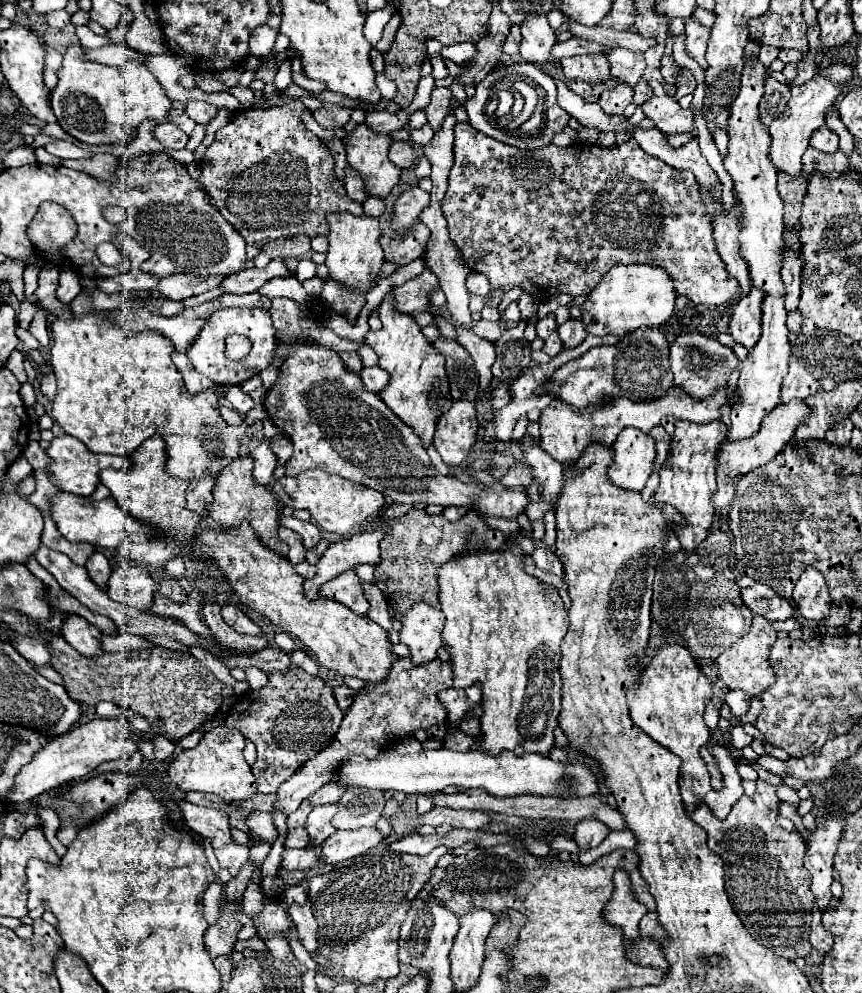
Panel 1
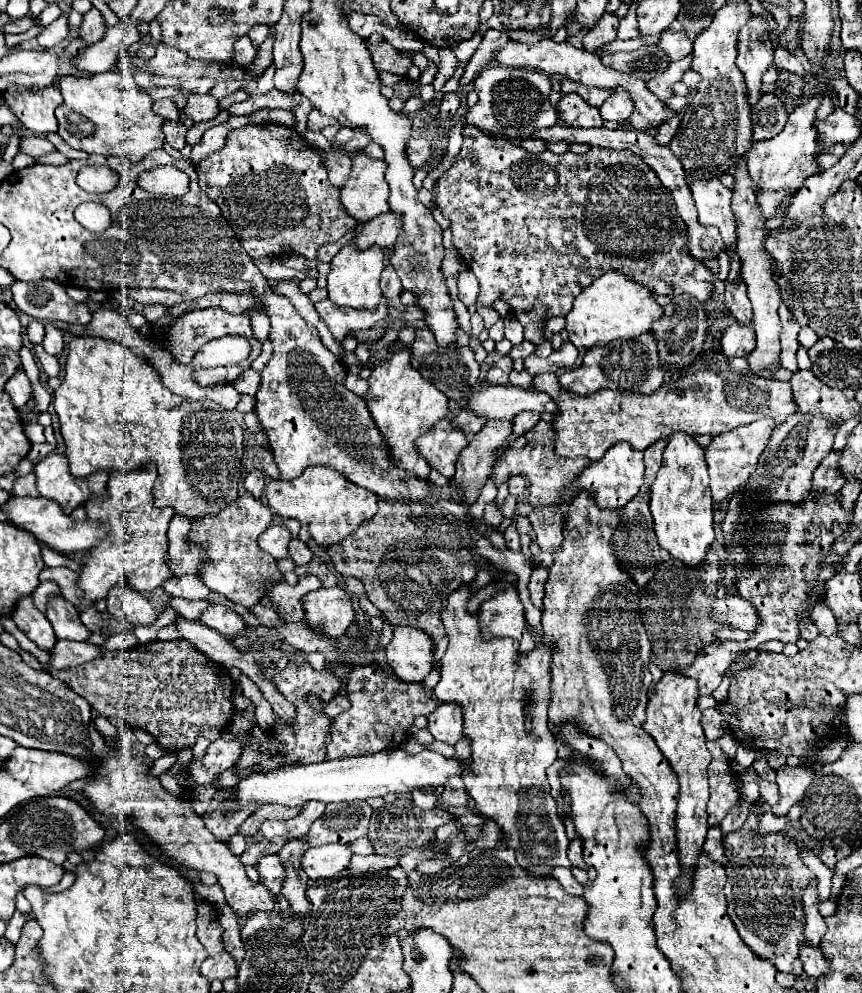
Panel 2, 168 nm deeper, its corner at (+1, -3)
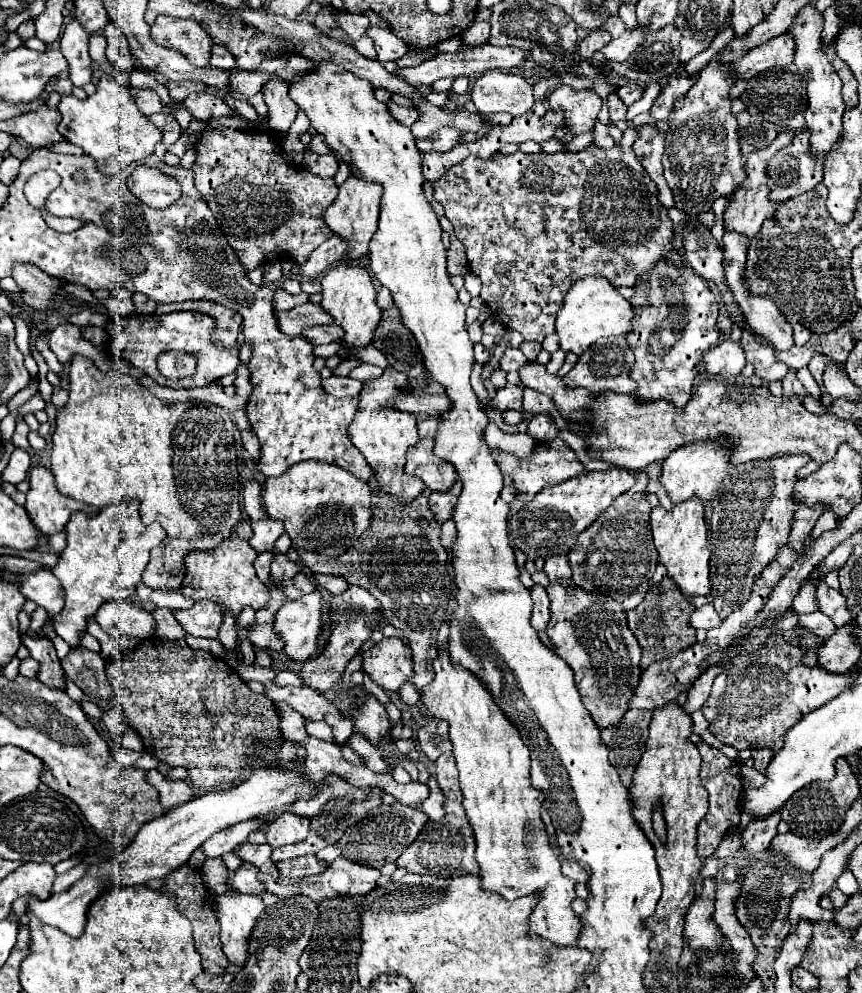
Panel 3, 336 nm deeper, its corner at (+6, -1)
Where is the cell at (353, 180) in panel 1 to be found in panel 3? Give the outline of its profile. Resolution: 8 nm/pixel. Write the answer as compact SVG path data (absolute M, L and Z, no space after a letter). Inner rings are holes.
M306 151L304 153L304 161L302 161L302 167L308 169L310 173L318 175L318 177L334 177L336 171L338 171L338 161L332 157L332 155L316 155L316 153L310 153Z

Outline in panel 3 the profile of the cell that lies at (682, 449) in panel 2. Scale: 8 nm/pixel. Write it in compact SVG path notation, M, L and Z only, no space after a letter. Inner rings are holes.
M700 499L684 501L680 505L674 505L672 511L668 513L660 505L652 509L650 515L650 527L652 527L652 537L654 545L658 551L658 563L662 563L668 571L668 577L674 579L676 587L686 595L686 597L696 597L696 595L708 595L710 593L710 579L708 579L708 531L704 523L704 505Z

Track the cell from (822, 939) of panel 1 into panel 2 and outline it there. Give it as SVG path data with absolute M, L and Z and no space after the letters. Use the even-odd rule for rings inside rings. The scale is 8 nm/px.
M805 943L805 945L799 949L799 953L801 953L801 961L803 961L803 971L805 971L807 975L819 977L819 975L823 975L823 973L827 971L829 963L827 963L827 959L825 959L825 955L823 955L823 951L821 951L819 945Z

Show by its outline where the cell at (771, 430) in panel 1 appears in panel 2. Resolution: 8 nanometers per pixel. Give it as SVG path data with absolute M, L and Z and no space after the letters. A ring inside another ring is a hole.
M765 417L765 419L757 419L749 425L741 425L725 435L717 435L711 445L707 445L705 451L705 461L709 467L709 477L711 477L711 495L715 502L721 502L727 499L729 495L733 495L749 477L751 473L757 469L757 461L761 457L761 453L765 451L773 429L777 427L773 417Z

